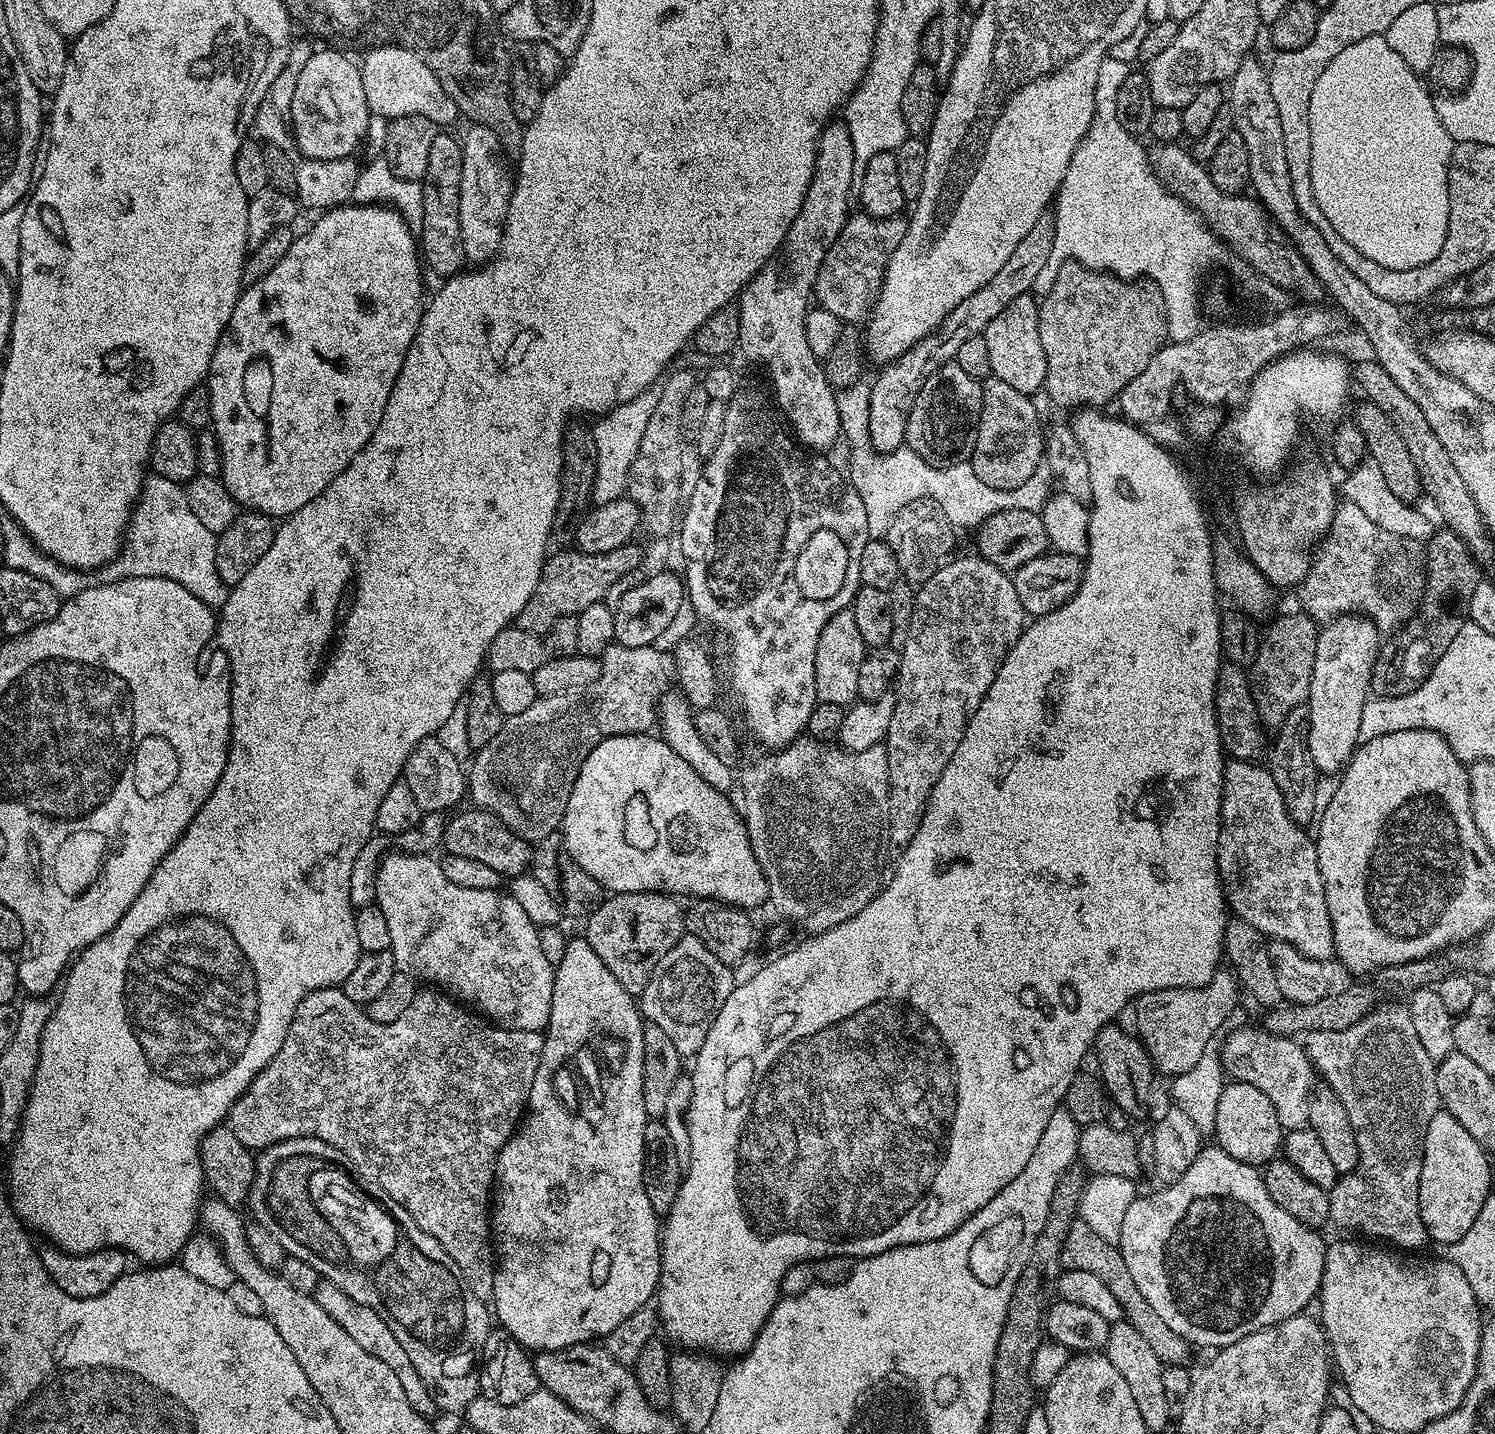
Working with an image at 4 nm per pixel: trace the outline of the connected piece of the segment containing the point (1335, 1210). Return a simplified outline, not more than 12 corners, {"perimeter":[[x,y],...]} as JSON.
{"perimeter":[[1407,1007],[1302,1047],[1358,1138],[1331,1223],[1400,1250],[1420,1213],[1437,1061]]}

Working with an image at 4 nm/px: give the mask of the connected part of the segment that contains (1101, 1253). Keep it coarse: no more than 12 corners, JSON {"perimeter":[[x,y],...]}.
{"perimeter":[[1077,1218],[1061,1269],[1087,1270],[1118,1298],[1124,1320],[1167,1366],[1190,1345],[1142,1298],[1117,1245]]}

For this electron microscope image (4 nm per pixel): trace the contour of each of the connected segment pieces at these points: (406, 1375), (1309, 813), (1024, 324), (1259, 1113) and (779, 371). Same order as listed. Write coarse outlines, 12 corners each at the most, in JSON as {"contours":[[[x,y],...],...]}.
{"contours":[[[321,1279],[318,1306],[366,1354],[394,1370],[406,1402],[437,1415],[402,1342],[378,1310]],[[1294,706],[1266,756],[1294,822],[1317,819],[1310,710]],[[1019,296],[982,334],[993,377],[1044,388],[1040,305]],[[1225,1083],[1214,1139],[1243,1164],[1277,1159],[1282,1129],[1258,1086]],[[828,123],[802,210],[738,297],[764,367],[808,450],[842,436],[806,339],[818,270],[850,215],[854,142]]]}

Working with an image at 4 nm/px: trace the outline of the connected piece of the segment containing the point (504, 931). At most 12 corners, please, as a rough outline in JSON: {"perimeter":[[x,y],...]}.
{"perimeter":[[396,850],[376,870],[397,969],[543,1033],[556,973],[509,894]]}

